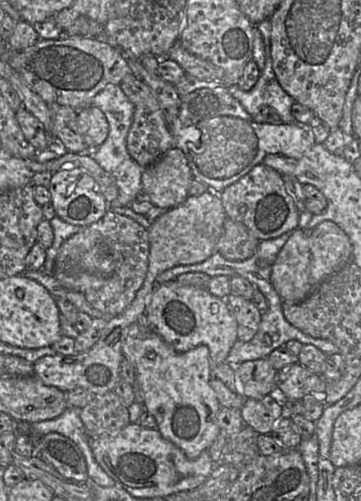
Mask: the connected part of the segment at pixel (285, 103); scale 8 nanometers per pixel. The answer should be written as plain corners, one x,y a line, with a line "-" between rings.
270,18
256,24
264,42
265,64
255,85
249,91
241,90
237,84
228,87
229,94
242,105
250,115
258,113
262,105
273,108
283,124
296,125
310,131
310,125
298,122
291,113
295,100
280,86
272,67

